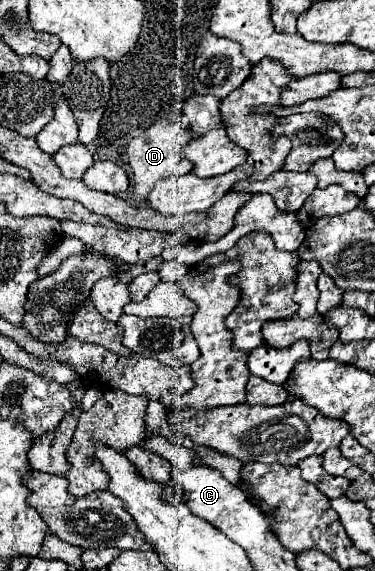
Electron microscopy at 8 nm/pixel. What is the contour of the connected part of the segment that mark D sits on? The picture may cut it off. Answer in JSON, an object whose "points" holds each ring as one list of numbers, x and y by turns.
{"points":[[155,124,151,128,147,128,139,138,133,138,129,144,127,144,127,162,133,170,133,178,135,178,135,186,133,186,133,192,131,192,131,198,141,204,147,200,147,194,151,192,153,184,157,180,163,180,163,178,169,178,169,176,183,176,183,174,189,174,193,170,193,164,185,158,181,158,177,162,177,148,185,146,189,142,189,132,183,124]]}

